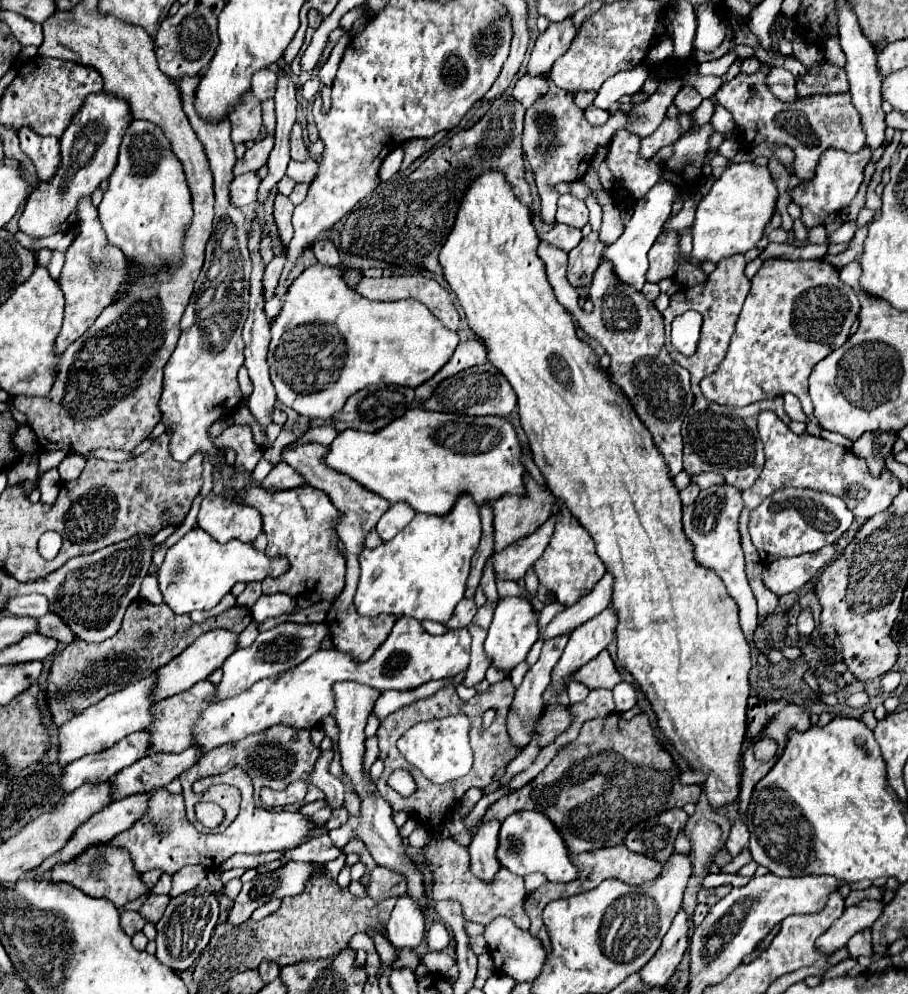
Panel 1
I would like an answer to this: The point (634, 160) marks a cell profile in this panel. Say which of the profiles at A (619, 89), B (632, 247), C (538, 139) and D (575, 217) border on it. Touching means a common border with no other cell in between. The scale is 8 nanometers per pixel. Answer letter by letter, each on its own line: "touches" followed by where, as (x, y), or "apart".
A: apart
B: touches (646, 193)
C: touches (614, 133)
D: apart

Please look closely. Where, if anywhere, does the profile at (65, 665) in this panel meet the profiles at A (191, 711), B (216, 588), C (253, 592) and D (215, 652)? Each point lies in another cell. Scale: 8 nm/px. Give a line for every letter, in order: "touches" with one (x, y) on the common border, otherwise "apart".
A: apart
B: touches (172, 611)
C: touches (243, 606)
D: touches (195, 640)

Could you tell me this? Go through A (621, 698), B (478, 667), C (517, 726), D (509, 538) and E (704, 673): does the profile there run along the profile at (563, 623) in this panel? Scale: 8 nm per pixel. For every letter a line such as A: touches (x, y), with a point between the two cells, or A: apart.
A: apart
B: apart
C: touches (556, 637)
D: apart
E: touches (612, 585)

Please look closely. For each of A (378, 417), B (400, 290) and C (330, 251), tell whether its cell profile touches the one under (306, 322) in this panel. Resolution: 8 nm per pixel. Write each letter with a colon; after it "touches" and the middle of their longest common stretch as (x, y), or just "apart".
A: touches (370, 385)
B: touches (404, 299)
C: touches (327, 265)

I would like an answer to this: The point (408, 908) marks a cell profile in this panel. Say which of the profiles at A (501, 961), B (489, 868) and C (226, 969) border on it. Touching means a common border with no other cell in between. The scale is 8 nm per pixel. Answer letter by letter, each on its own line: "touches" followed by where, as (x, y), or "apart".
A: apart
B: apart
C: touches (390, 913)

